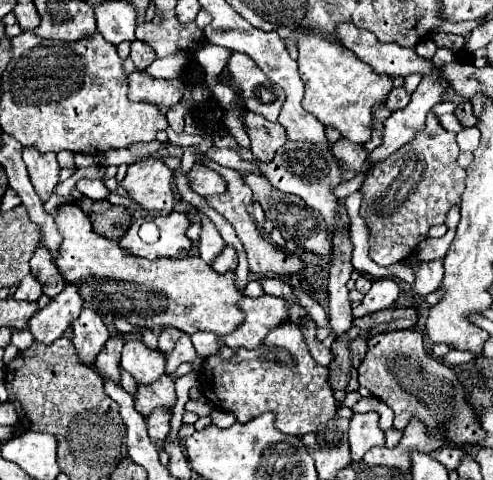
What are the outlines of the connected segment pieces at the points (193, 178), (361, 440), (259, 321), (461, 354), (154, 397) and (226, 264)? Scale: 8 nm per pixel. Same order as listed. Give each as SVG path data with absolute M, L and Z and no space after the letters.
M200 163L194 165L194 169L188 173L188 179L190 179L190 187L202 197L226 191L226 181L220 175L216 175L216 171Z
M368 411L364 415L354 415L350 421L350 451L354 461L362 461L364 453L372 447L384 445L384 431L378 427L378 413Z
M244 297L244 301L240 301L240 307L246 315L244 323L234 333L220 337L232 351L238 347L266 349L262 345L262 339L272 327L282 325L288 319L288 311L284 309L284 301L280 301L280 297Z
M450 351L446 357L442 357L448 365L464 365L464 363L470 363L476 359L476 355L472 351Z
M160 375L158 381L150 385L140 385L134 395L136 411L142 415L148 415L156 407L174 407L176 403L176 391L174 381L168 375Z
M224 245L224 249L220 251L220 255L210 263L210 267L216 271L216 273L228 273L232 269L238 267L238 255L236 255L236 249L232 245Z

